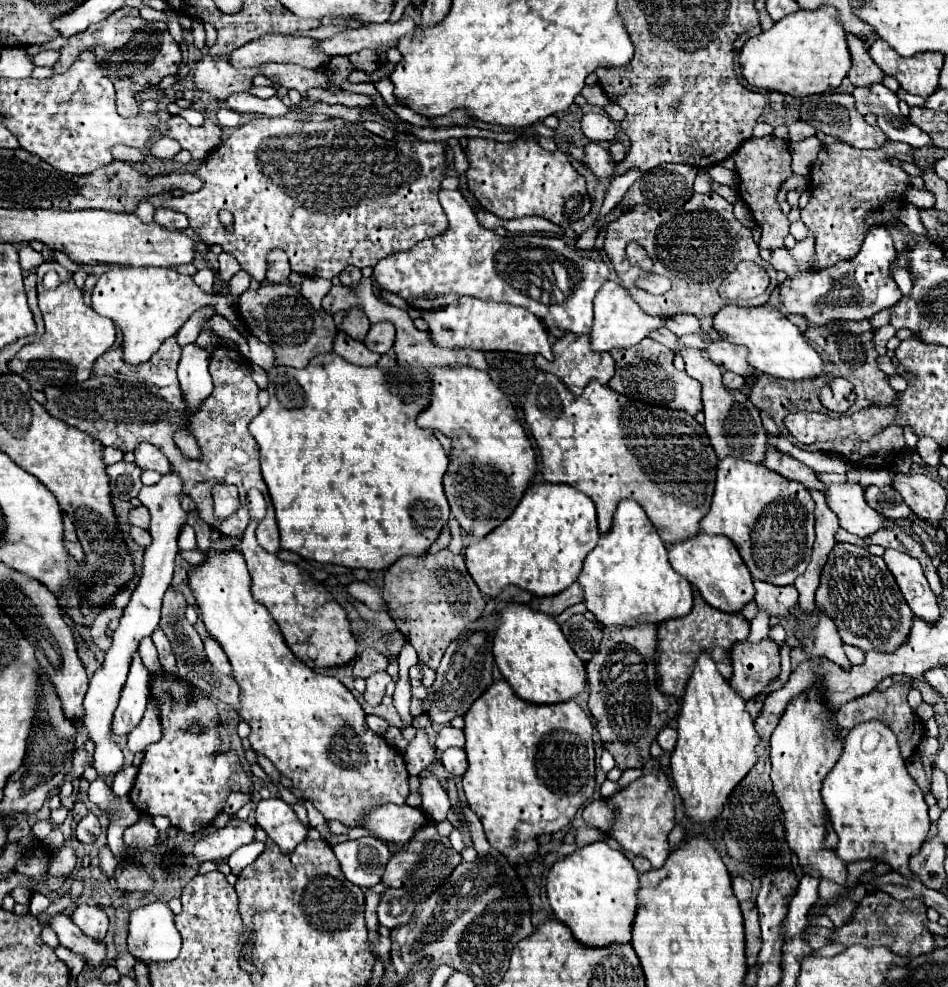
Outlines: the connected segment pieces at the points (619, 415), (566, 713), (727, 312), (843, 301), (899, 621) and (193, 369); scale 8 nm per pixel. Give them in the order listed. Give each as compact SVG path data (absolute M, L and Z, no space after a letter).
M538 372L534 378L524 404L524 414L526 424L542 452L544 480L548 484L574 486L592 498L598 512L600 534L612 528L616 506L622 500L638 502L666 544L684 542L700 532L700 520L708 514L714 494L716 454L704 426L700 426L690 414L632 400L596 380L584 388L582 396L572 396L558 378L544 372Z
M506 680L494 682L464 716L468 770L462 778L468 806L480 818L488 842L508 858L512 866L534 860L538 854L538 836L552 834L570 824L574 814L592 798L594 778L594 742L592 720L576 702L536 706L520 700Z
M734 304L724 306L722 310L716 312L712 326L724 340L746 346L748 364L762 374L772 374L776 378L786 378L786 380L802 380L802 378L816 378L824 370L822 358L804 340L796 324L792 324L784 314L780 314L770 304L756 308L742 308Z
M876 226L868 230L868 238L862 244L862 256L854 256L852 260L842 262L842 270L806 270L796 278L788 278L780 286L780 302L790 314L800 314L812 326L822 326L830 320L870 320L876 312L884 308L892 308L900 298L902 292L894 278L890 276L890 260L896 256L892 244L888 242L888 234L884 228Z
M838 542L832 548L828 562L822 568L816 602L828 616L834 618L844 644L856 646L864 652L892 652L904 644L904 638L908 638L908 630L912 628L914 614L906 604L894 576L882 558L868 554L862 546Z
M188 344L182 348L182 358L178 364L178 382L182 390L182 398L186 404L186 416L196 414L200 410L200 402L212 394L212 378L208 374L210 354L206 350L200 350L194 344Z

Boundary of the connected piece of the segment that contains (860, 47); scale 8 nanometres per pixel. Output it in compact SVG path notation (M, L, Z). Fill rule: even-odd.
M846 34L846 40L848 40L850 54L852 54L852 68L848 72L848 80L854 86L870 86L872 82L882 82L884 74L874 64L874 60L870 58L868 46L860 38L856 38L852 34Z

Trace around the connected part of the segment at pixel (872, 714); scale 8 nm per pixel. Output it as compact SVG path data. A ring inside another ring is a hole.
M896 682L894 686L890 686L890 688L884 690L884 692L872 690L870 694L860 696L860 698L856 698L856 700L846 702L844 706L840 706L840 710L836 712L836 720L838 720L838 724L844 726L846 730L852 730L852 726L858 726L858 722L870 722L870 720L880 720L880 722L884 722L884 724L896 734L898 744L900 744L902 758L908 760L908 758L916 752L916 748L918 748L918 744L920 744L922 736L924 736L924 724L922 724L922 720L914 714L914 710L912 710L912 708L908 706L908 702L906 702L908 690L910 690L910 686L904 684L904 682Z

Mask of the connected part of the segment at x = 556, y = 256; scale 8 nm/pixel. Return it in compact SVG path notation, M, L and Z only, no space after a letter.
M440 190L438 200L450 222L448 230L436 238L426 238L424 242L418 242L412 250L382 258L374 266L374 280L384 290L398 294L412 308L418 308L418 310L438 310L456 302L462 296L508 302L536 314L536 318L544 322L548 332L558 338L564 332L572 332L576 336L590 334L592 300L596 292L600 290L600 286L610 276L610 270L598 250L584 252L584 250L578 250L576 246L566 244L560 238L546 238L546 236L510 236L510 246L506 246L508 236L500 238L492 230L486 230L484 226L480 226L476 222L474 210L470 208L466 198L458 190Z

